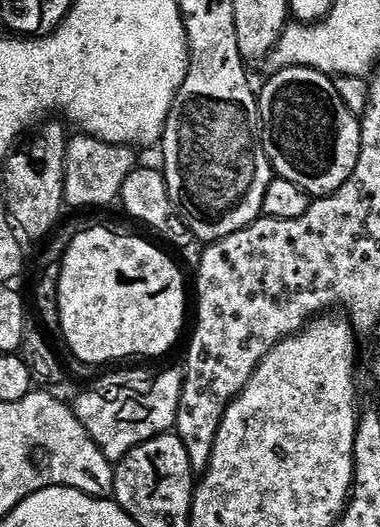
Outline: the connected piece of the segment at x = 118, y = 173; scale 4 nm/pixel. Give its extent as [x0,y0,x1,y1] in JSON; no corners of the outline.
[65,134,138,208]

